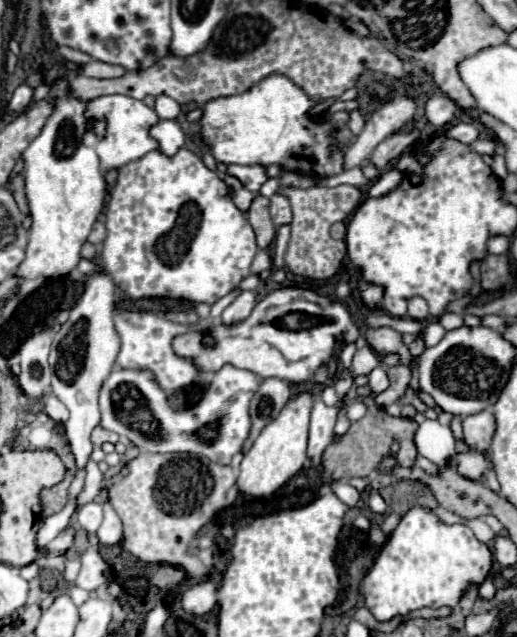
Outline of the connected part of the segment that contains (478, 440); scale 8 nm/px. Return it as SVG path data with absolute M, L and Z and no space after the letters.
M490 409L464 417L464 441L476 451L490 449L494 435L494 415Z

